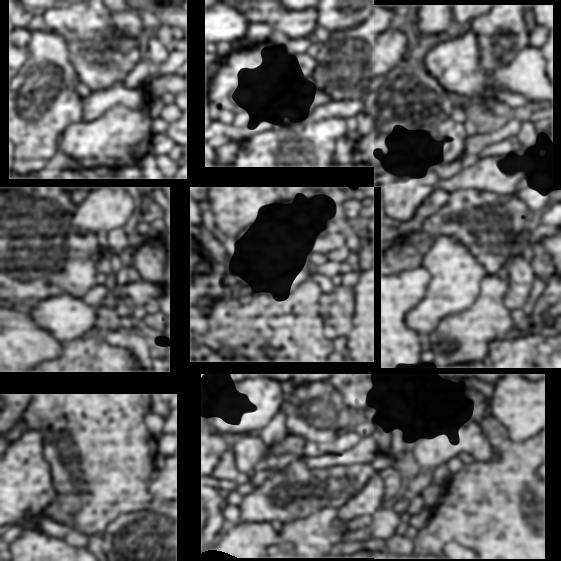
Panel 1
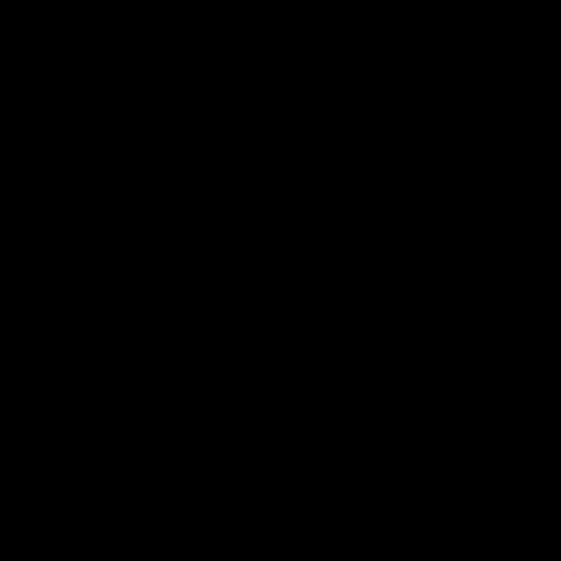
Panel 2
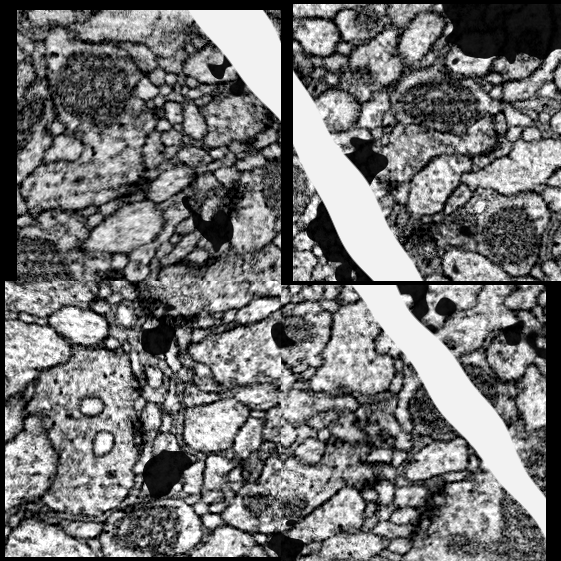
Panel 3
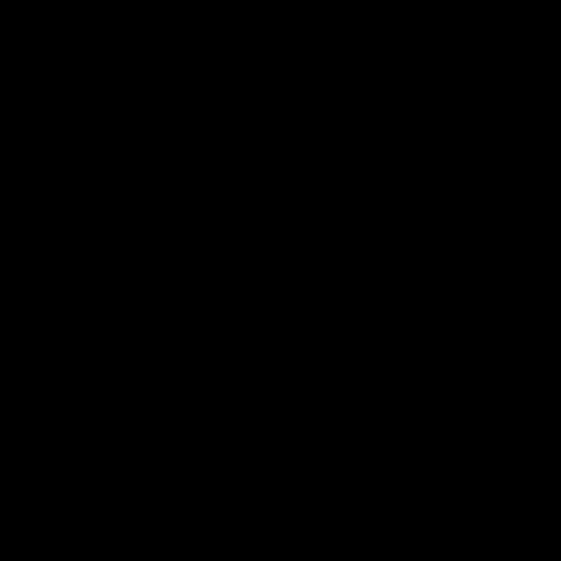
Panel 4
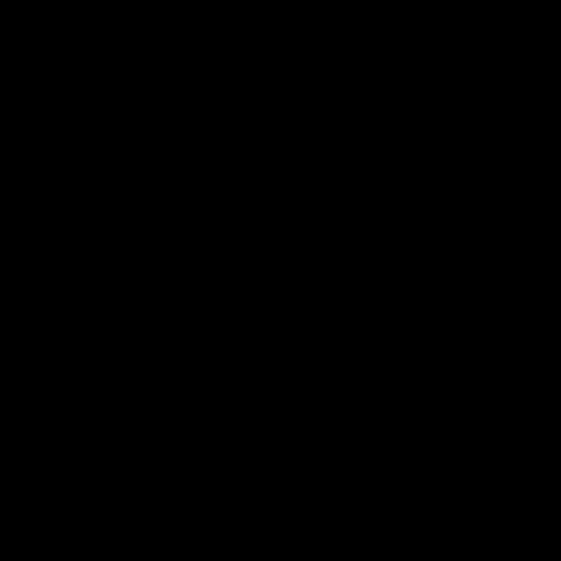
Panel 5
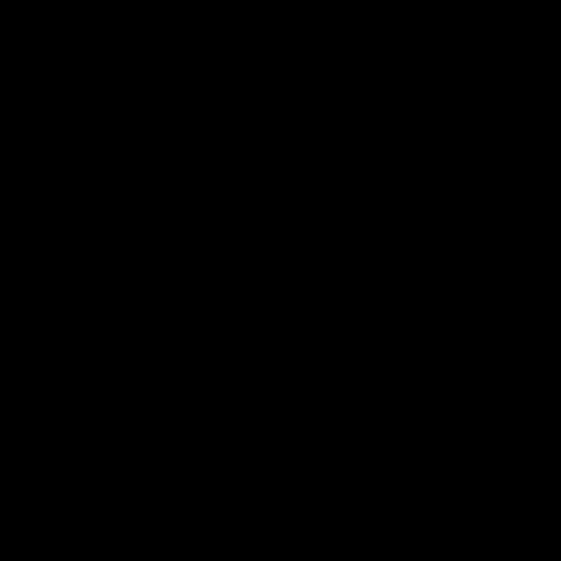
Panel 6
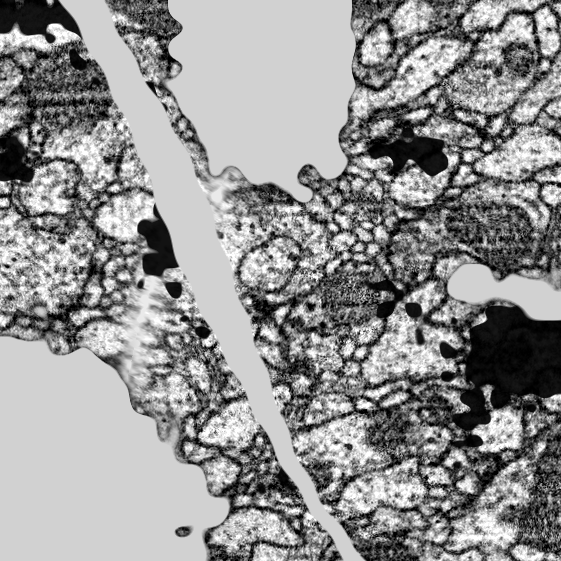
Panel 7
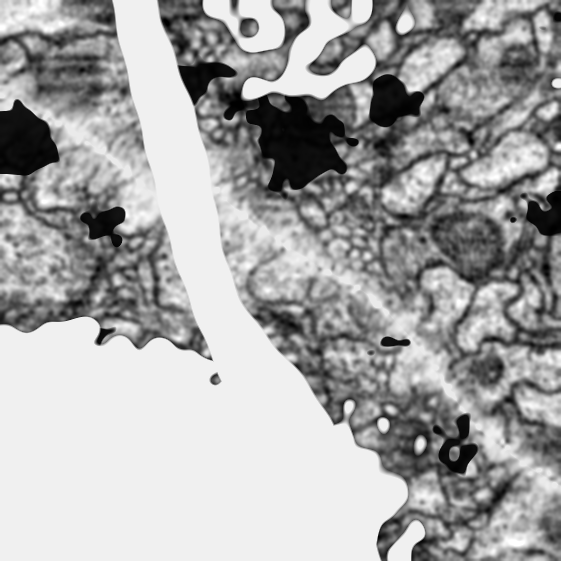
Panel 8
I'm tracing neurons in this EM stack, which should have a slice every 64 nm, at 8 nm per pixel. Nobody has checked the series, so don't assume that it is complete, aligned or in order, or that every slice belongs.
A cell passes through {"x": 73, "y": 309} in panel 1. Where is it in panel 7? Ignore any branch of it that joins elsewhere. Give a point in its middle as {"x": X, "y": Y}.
{"x": 102, "y": 339}

